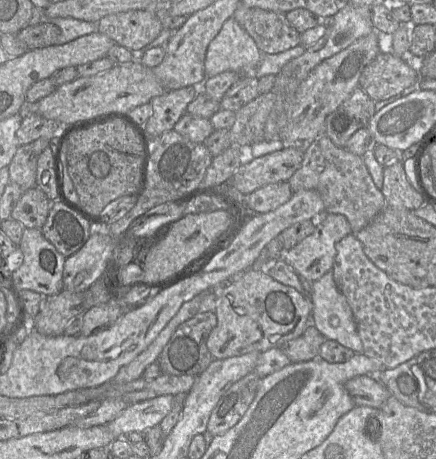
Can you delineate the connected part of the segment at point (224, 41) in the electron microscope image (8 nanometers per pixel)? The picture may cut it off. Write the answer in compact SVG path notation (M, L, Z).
M231 17L224 22L207 47L205 74L206 77L225 71L234 71L241 75L252 74L262 58L263 53L253 38Z

